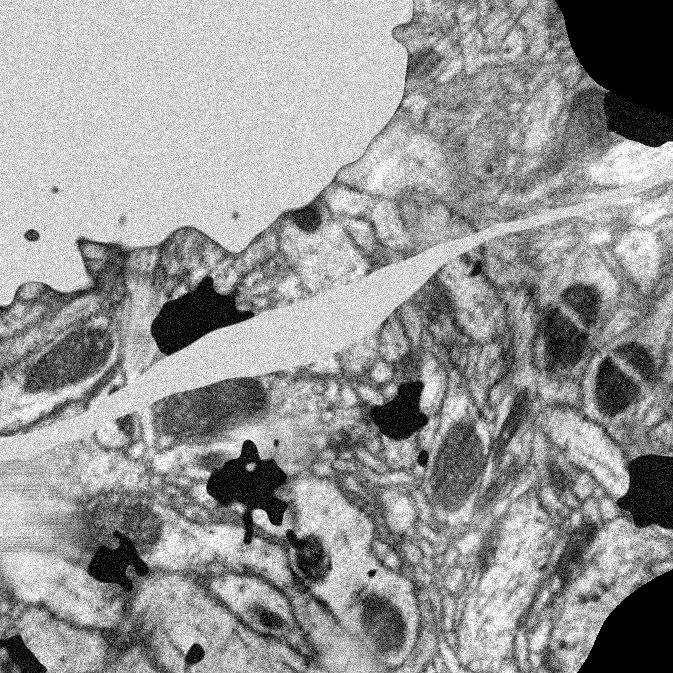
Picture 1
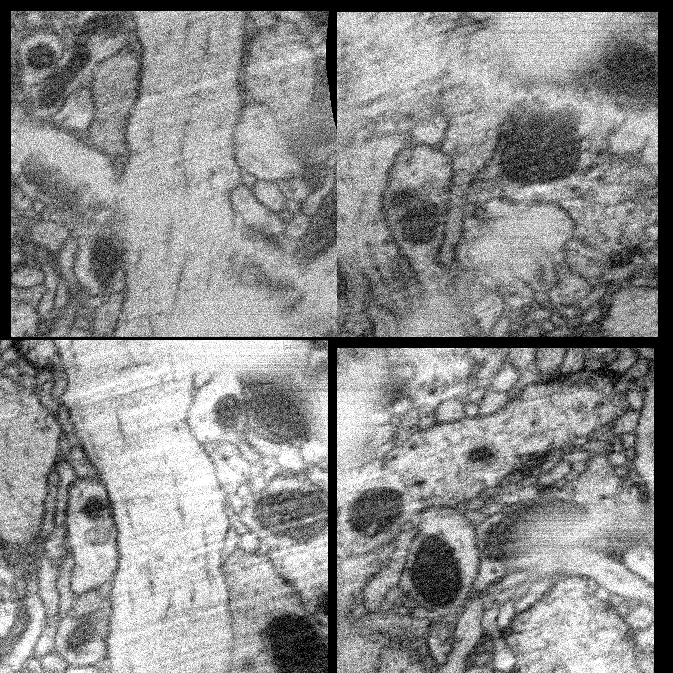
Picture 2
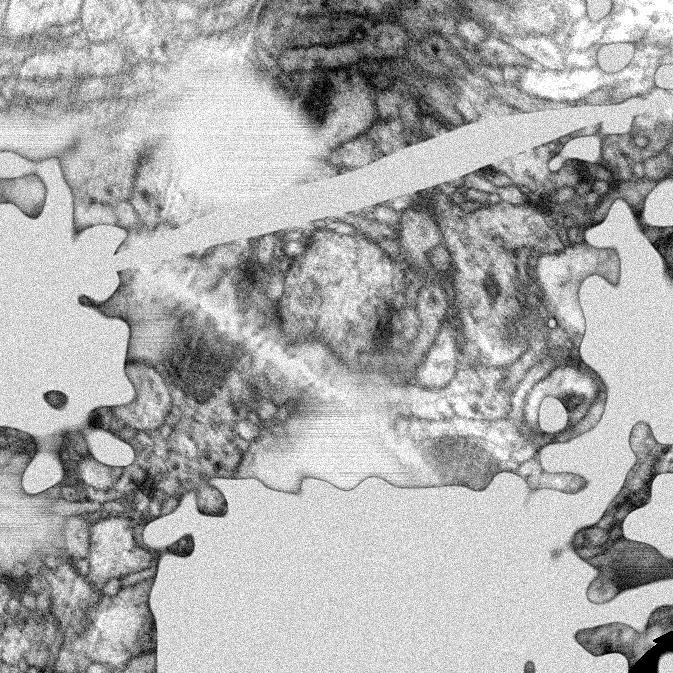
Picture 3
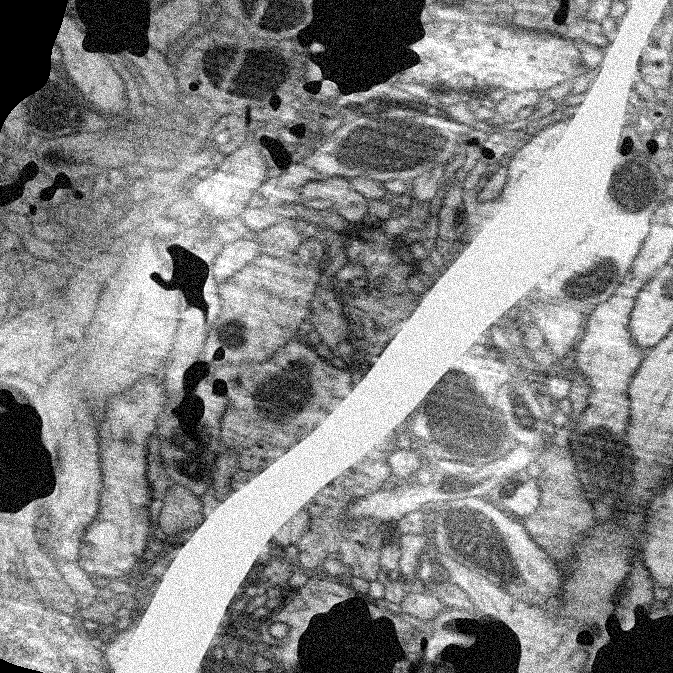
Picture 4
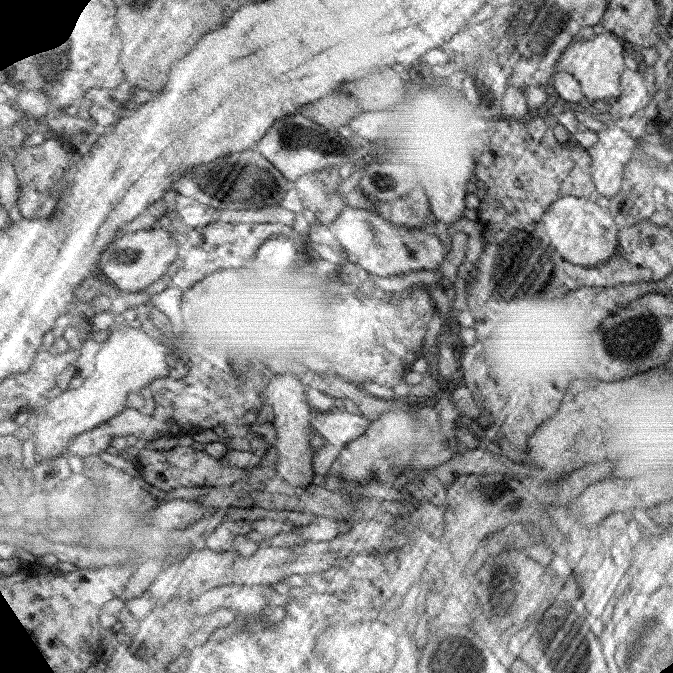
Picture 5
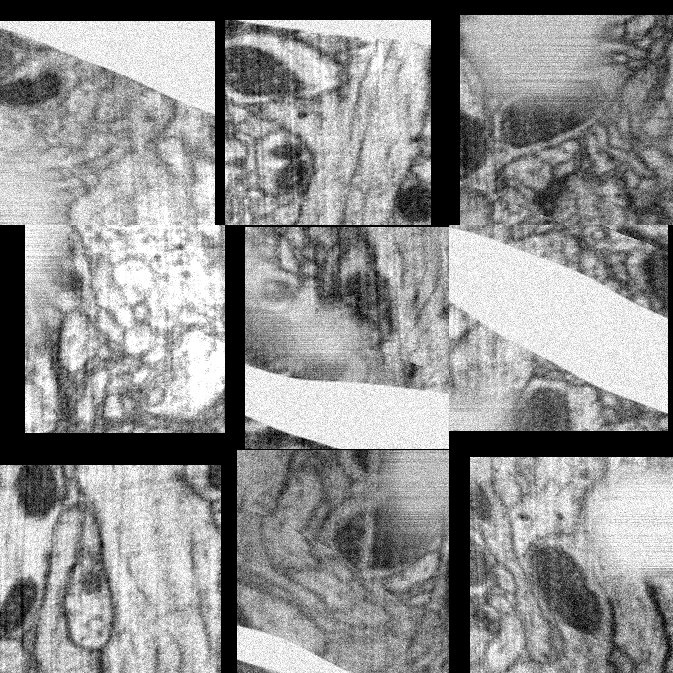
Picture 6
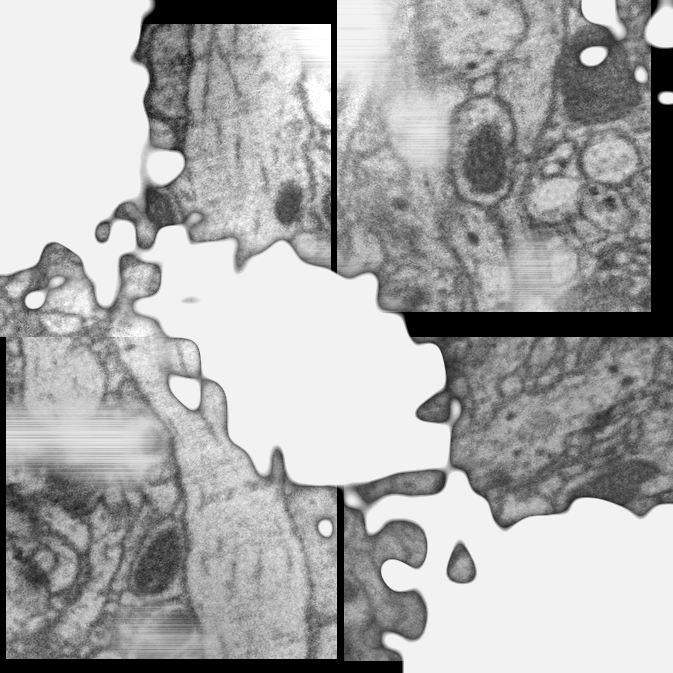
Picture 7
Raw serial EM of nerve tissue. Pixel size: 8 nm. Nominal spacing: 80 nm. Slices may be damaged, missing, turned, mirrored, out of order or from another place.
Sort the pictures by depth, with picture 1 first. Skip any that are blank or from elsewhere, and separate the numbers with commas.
1, 4, 6, 2, 7, 3, 5

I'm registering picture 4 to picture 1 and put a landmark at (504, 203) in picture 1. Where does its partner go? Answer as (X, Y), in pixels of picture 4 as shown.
(152, 161)

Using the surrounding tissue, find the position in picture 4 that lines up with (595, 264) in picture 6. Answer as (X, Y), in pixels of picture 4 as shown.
(336, 324)

